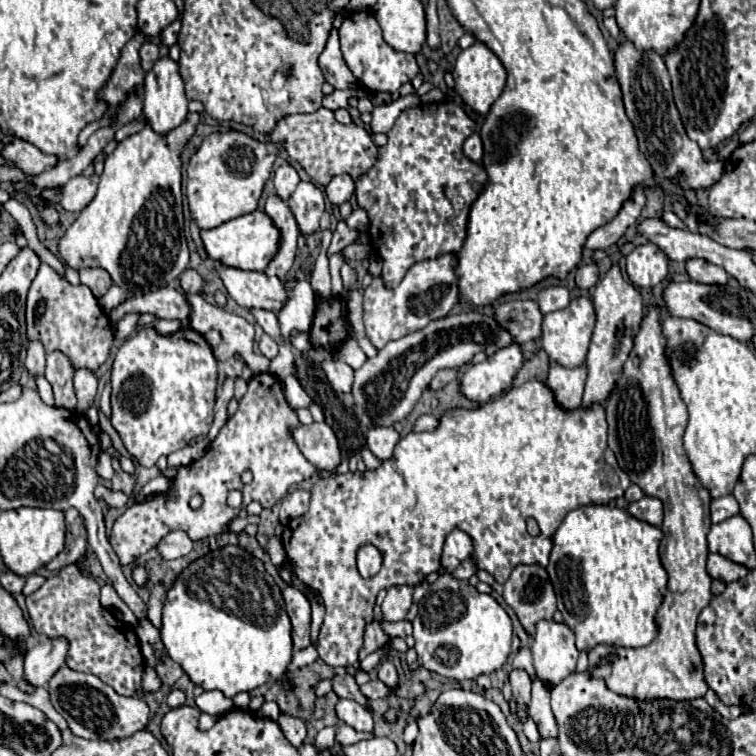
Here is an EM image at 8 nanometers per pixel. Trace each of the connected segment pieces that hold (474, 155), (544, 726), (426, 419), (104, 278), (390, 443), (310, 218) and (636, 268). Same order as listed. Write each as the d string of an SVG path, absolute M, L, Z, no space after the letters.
M473 133L473 135L469 135L469 137L465 139L465 143L463 143L463 153L465 153L471 161L481 163L481 157L483 157L483 145L481 145L481 139L479 139L477 133Z
M541 679L533 681L533 699L529 703L529 717L535 721L541 739L557 737L557 723L549 705L549 685Z
M421 415L415 423L415 431L435 431L439 427L439 419L433 415Z
M81 269L79 277L81 277L81 283L87 285L97 299L101 299L101 295L105 295L107 289L113 285L109 273L103 269Z
M375 427L367 431L367 447L379 461L393 457L393 449L397 441L399 441L399 433L393 427Z
M301 181L287 205L293 211L303 237L309 237L319 229L319 219L325 211L325 197L311 181Z
M653 243L641 245L627 255L627 275L635 287L653 287L667 277L667 255Z

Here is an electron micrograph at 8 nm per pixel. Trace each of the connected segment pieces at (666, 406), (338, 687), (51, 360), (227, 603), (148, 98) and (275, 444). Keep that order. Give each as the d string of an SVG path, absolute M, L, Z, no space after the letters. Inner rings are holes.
M651 307L635 337L635 347L625 363L621 381L613 389L607 405L609 449L617 457L617 465L639 485L649 497L663 503L663 541L659 547L661 561L669 573L669 587L657 613L659 633L647 647L627 649L613 645L597 645L589 651L589 675L603 679L605 685L625 697L637 701L675 699L691 701L707 693L703 679L703 661L695 645L695 625L701 609L711 601L711 577L705 571L707 533L711 527L709 493L699 485L687 453L683 449L683 431L687 425L687 407L679 397L679 389L671 377L665 357L665 337L661 335L659 311Z
M333 677L333 691L343 699L353 699L365 707L369 707L367 697L359 691L359 685L355 683L355 677Z
M49 353L47 355L47 369L45 379L51 383L55 393L55 405L63 409L75 409L75 391L73 391L73 375L75 369L71 367L69 359L63 353Z
M225 545L217 555L209 553L193 561L193 565L187 565L167 589L161 619L161 641L167 655L179 663L203 691L219 689L225 697L235 697L241 691L253 691L269 681L283 679L293 653L291 623L283 599L275 599L273 589L265 579L265 571L259 571L255 561L239 549L239 545Z
M165 57L159 59L145 75L143 115L157 135L167 135L187 117L185 85L179 75L179 65Z
M271 373L255 375L249 381L249 391L239 401L239 411L223 425L207 453L199 461L181 467L171 481L171 489L167 493L161 493L153 501L131 505L115 521L109 543L119 557L119 563L135 563L137 557L145 555L167 533L175 529L185 531L193 541L223 533L225 525L239 513L239 509L227 507L227 493L231 489L243 491L241 509L245 509L251 501L257 501L263 507L273 507L285 497L291 485L311 479L317 469L303 457L303 453L289 435L289 429L297 425L299 419L289 407L277 377L273 377ZM245 469L253 473L253 483L249 485L241 483L241 473ZM193 495L201 495L203 499L199 509L189 507L189 499Z

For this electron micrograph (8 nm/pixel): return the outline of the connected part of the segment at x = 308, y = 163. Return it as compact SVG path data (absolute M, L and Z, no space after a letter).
M325 107L317 109L315 113L283 117L273 129L271 141L273 143L283 141L289 157L295 159L311 177L311 181L319 183L321 187L325 187L335 175L343 175L343 173L351 175L353 181L357 181L377 161L377 145L373 143L371 135L363 127L357 127L355 123L341 125L335 119L333 111Z

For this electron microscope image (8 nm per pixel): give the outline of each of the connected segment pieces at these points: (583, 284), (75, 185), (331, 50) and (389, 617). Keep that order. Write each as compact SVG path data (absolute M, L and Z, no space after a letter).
M581 265L575 275L575 283L579 289L591 289L599 281L599 269L597 265Z
M79 175L73 177L61 189L45 189L43 197L53 203L61 203L67 211L81 211L93 201L93 195L97 193L97 183L99 183L97 175L93 177Z
M335 27L329 33L329 39L327 39L327 45L325 45L323 53L319 55L319 67L323 71L325 81L329 85L333 85L335 89L349 89L349 87L357 85L357 81L353 79L353 73L349 71L349 67L343 61Z
M397 585L387 591L387 597L381 603L381 613L383 621L403 621L407 617L407 611L411 607L411 595L413 587L409 585Z

